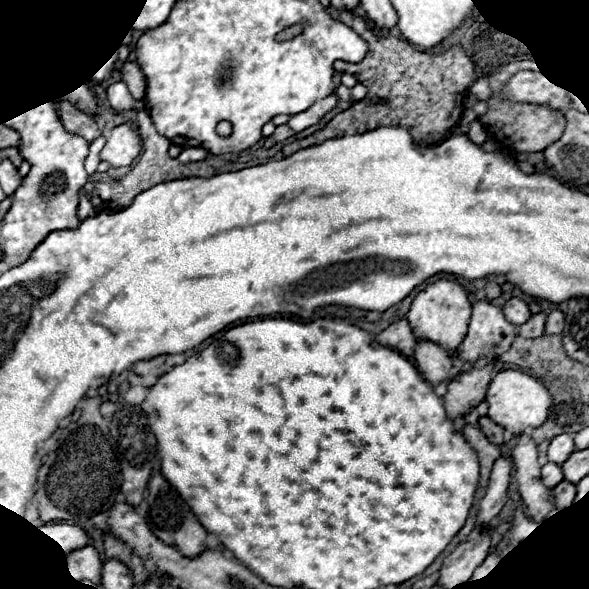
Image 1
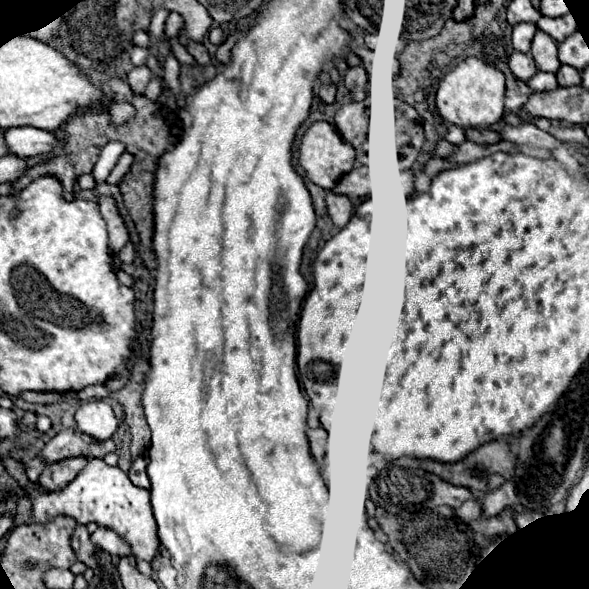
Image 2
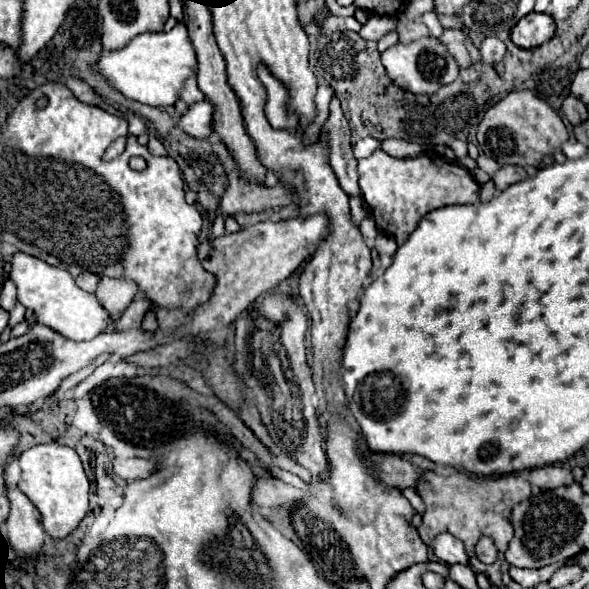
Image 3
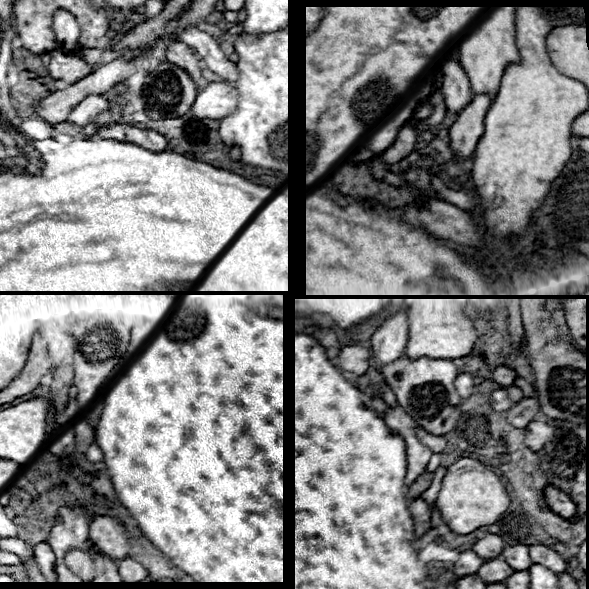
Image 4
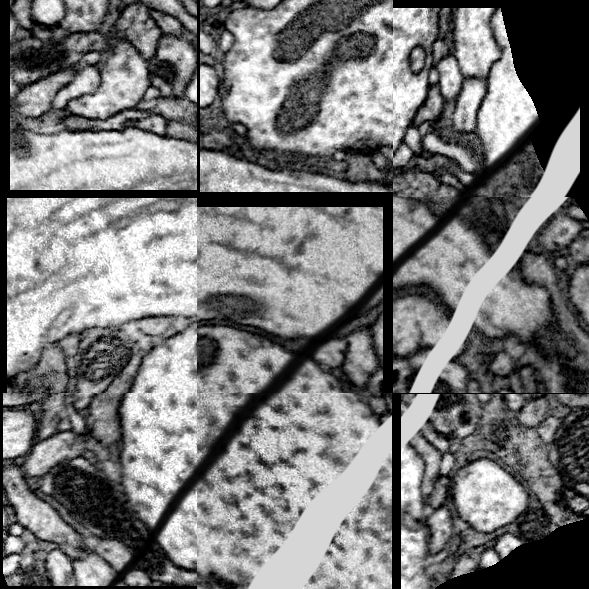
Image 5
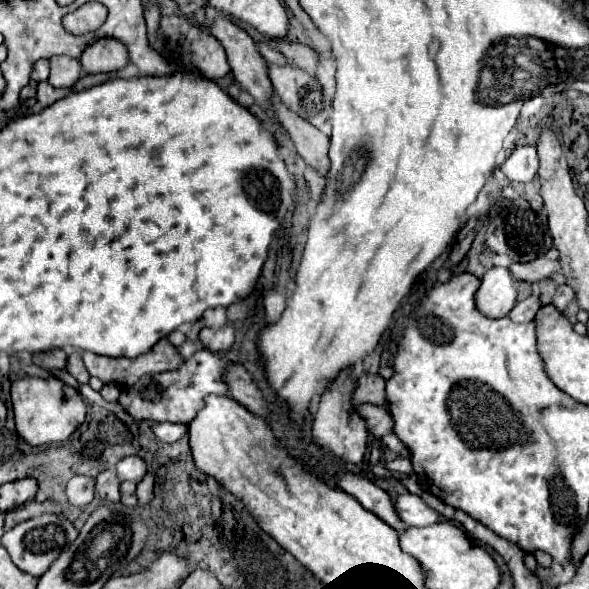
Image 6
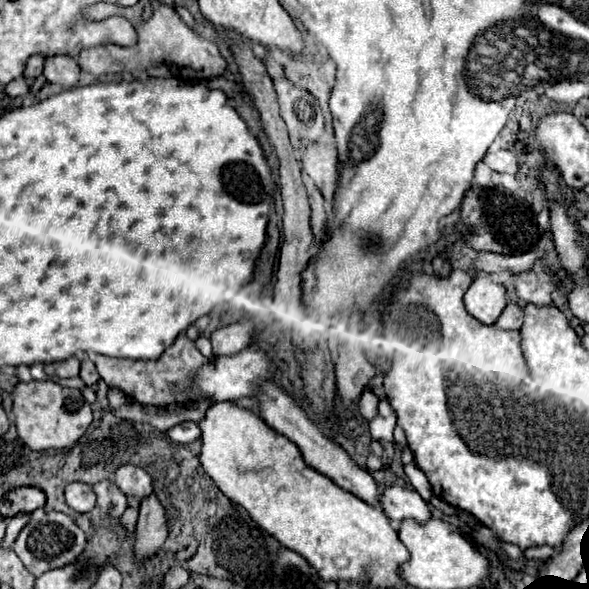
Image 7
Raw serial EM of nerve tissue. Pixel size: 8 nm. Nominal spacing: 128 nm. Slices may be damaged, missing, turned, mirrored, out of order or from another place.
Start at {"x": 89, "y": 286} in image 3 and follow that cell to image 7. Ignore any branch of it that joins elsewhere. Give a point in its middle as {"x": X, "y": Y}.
{"x": 513, "y": 316}

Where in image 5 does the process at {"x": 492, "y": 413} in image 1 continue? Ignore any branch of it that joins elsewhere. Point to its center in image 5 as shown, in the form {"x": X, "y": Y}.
{"x": 486, "y": 495}

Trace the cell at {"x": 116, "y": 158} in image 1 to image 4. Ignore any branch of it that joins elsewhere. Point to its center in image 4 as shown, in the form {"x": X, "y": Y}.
{"x": 215, "y": 100}

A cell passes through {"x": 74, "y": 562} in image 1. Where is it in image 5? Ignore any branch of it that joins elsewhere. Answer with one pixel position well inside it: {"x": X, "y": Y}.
{"x": 32, "y": 513}

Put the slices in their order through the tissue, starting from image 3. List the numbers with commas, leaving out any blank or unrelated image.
3, 7, 6, 4, 5, 2, 1

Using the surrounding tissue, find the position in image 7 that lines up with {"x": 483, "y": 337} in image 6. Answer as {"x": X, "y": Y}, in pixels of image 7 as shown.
{"x": 477, "y": 336}

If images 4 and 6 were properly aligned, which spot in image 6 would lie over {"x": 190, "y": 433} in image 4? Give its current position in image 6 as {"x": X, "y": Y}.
{"x": 170, "y": 164}

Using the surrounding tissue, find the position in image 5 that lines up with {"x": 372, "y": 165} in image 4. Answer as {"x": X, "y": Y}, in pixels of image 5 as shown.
{"x": 382, "y": 166}

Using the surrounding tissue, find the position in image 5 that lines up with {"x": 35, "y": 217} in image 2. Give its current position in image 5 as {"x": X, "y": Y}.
{"x": 402, "y": 81}

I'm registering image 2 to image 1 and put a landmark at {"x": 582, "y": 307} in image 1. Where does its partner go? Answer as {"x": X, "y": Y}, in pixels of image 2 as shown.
{"x": 369, "y": 17}

